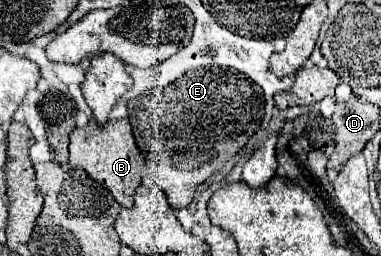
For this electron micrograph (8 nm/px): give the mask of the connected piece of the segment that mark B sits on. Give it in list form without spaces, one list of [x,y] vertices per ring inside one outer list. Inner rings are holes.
[[[118,119],[118,121],[108,121],[106,125],[90,123],[86,127],[76,127],[70,133],[70,167],[80,167],[84,169],[94,181],[102,183],[108,187],[108,191],[114,195],[114,199],[122,207],[132,207],[134,205],[134,189],[140,185],[144,173],[146,173],[146,159],[138,151],[130,121],[128,119]]]

